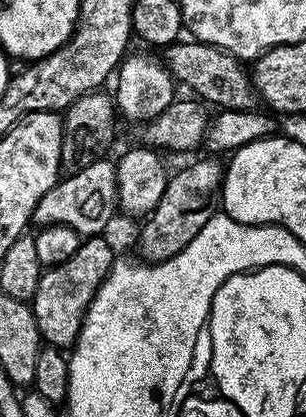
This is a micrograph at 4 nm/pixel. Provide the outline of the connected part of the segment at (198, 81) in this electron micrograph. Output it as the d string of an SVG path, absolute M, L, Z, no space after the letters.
M179 40L165 47L164 61L175 83L187 86L195 90L197 97L203 103L214 108L224 110L252 110L259 105L258 91L254 88L254 79L251 71L244 67L243 59L235 54L228 53L215 46L209 46L207 42L197 40Z

